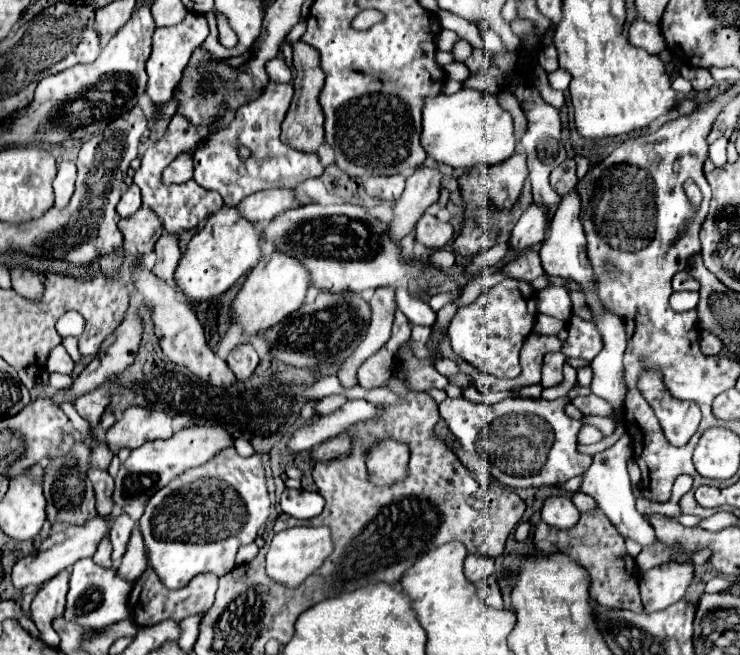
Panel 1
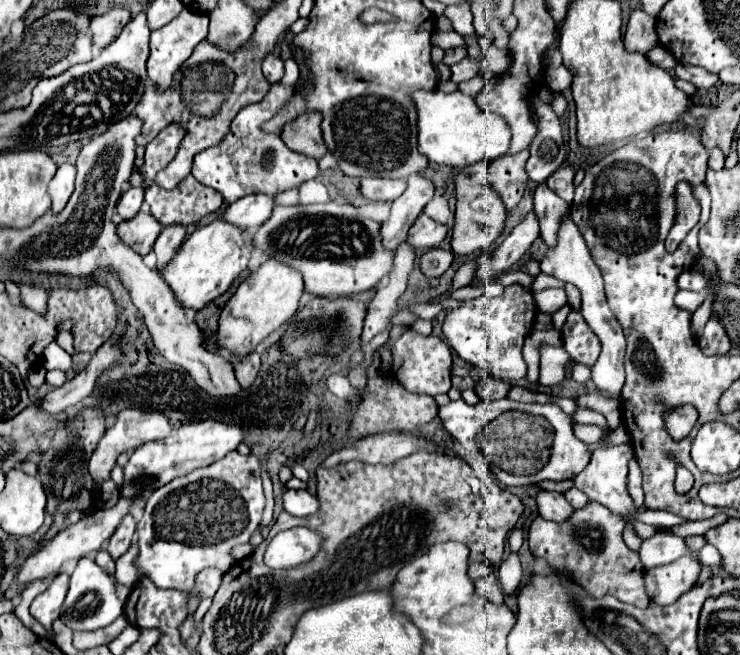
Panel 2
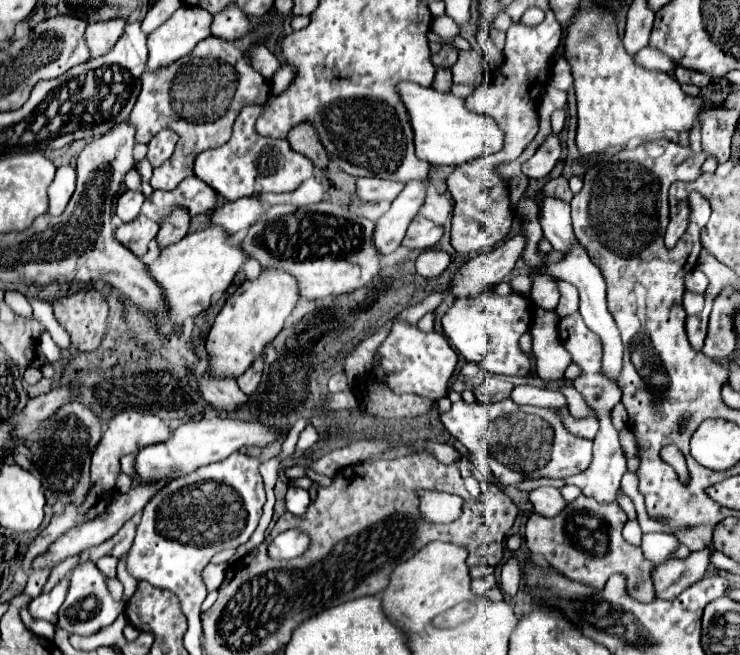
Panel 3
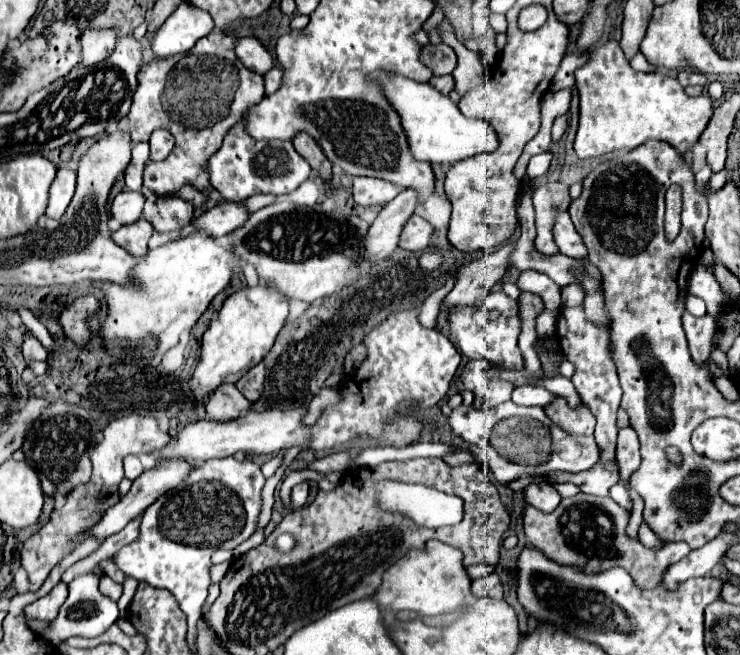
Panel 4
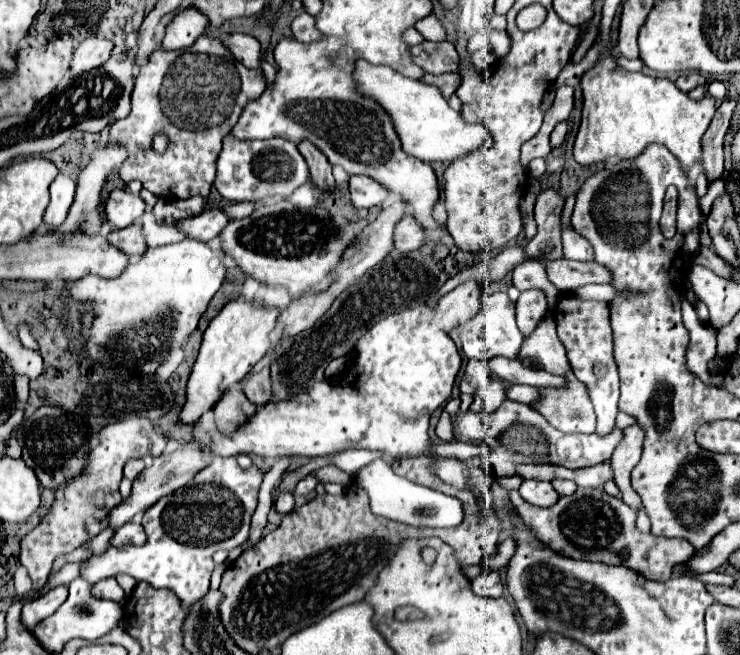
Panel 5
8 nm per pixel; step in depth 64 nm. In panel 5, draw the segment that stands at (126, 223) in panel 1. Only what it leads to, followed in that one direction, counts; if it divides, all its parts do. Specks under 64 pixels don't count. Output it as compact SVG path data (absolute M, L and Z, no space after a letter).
M128 226L122 230L114 230L108 234L108 242L128 256L142 256L146 250L146 242L142 238L140 226Z

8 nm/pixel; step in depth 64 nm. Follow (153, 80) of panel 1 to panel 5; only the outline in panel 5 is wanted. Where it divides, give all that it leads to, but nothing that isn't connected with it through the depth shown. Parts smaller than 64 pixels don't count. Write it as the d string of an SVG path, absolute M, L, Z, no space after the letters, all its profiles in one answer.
M188 8L180 12L166 28L166 36L162 40L164 50L182 50L188 48L208 26L208 18L196 8Z

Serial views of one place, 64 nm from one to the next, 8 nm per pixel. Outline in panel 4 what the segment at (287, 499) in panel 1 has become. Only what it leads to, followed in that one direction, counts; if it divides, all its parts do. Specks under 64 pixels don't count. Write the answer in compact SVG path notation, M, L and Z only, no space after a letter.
M302 482L302 484L296 484L292 488L292 508L300 508L306 504L306 498L308 498L308 482Z

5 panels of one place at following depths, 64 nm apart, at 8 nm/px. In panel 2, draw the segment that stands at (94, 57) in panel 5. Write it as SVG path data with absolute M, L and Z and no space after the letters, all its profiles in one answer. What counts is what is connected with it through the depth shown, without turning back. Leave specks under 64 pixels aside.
M114 8L104 16L92 18L90 22L90 34L96 50L104 50L116 36L122 32L122 28L130 20L130 10L126 8Z

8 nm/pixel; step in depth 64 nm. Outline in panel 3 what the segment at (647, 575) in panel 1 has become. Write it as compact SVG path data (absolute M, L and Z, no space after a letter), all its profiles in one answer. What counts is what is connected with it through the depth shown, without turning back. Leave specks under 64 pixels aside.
M710 544L704 550L690 552L690 556L684 560L668 560L660 564L654 572L656 596L664 600L672 600L684 588L698 582L710 564L712 552L714 552L714 544Z

